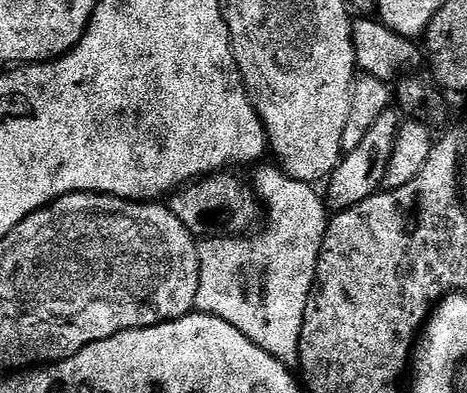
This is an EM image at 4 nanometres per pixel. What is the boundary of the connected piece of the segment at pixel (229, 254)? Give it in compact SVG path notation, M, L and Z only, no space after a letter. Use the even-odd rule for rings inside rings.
M275 164L263 165L259 166L261 169L256 173L254 188L266 210L266 221L272 226L269 229L261 228L256 231L261 233L253 232L251 235L217 235L207 238L200 245L200 286L196 296L196 309L214 311L223 321L237 325L255 345L262 347L267 353L273 353L281 359L296 359L300 355L304 316L318 281L320 248L328 234L330 213L326 208L325 198L316 194L315 184L288 176L283 168Z

